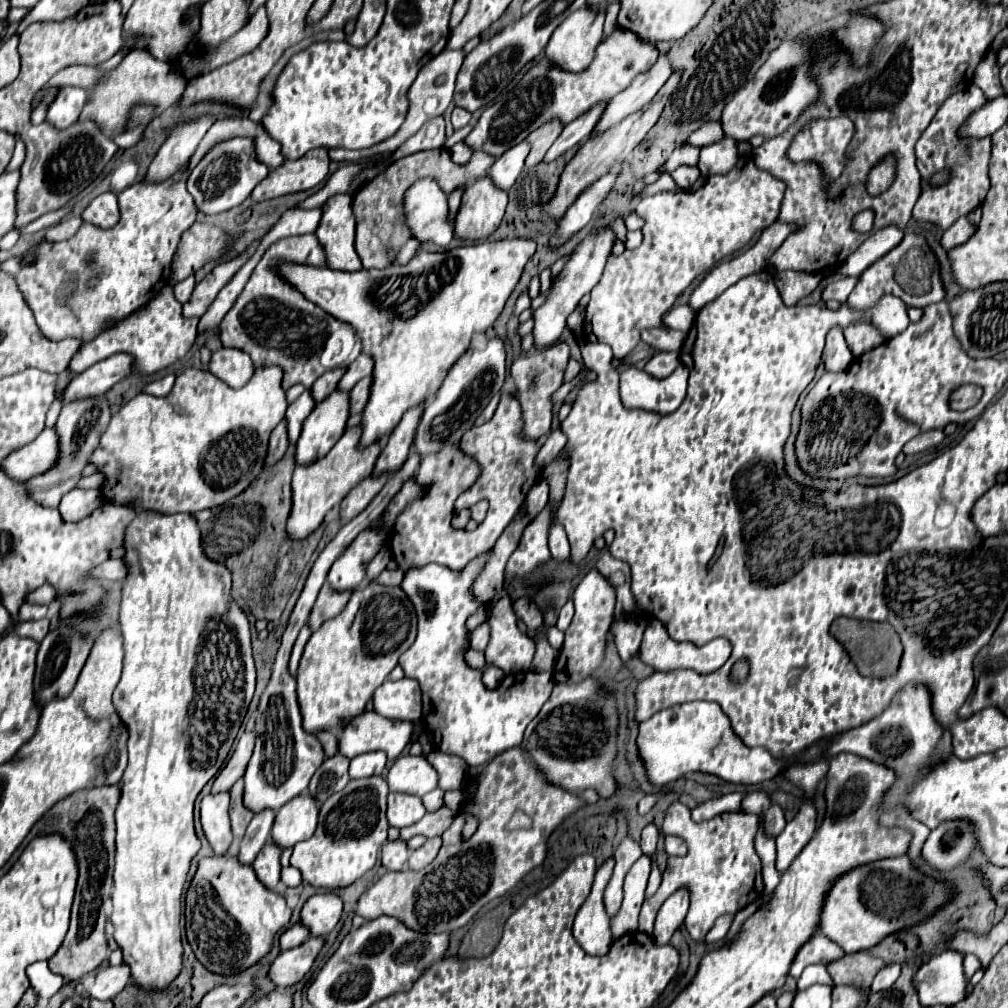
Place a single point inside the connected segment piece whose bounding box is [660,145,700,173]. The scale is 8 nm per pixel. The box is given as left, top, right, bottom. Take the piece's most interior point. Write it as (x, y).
(685, 154)

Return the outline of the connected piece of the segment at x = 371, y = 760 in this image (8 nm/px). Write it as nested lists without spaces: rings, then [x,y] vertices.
[[[384,751],[362,753],[350,761],[350,779],[364,779],[364,777],[380,775],[384,767],[386,767]]]

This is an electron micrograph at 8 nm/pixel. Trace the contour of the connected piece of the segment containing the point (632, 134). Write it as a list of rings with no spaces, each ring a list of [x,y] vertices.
[[[676,71],[676,73],[664,83],[664,87],[656,93],[656,97],[654,97],[650,103],[646,103],[640,111],[628,115],[626,119],[622,119],[620,123],[612,125],[612,127],[606,129],[606,131],[594,133],[590,139],[584,141],[584,145],[582,145],[580,151],[572,157],[572,161],[566,165],[566,169],[564,169],[564,173],[562,173],[562,177],[560,177],[560,187],[556,189],[556,199],[552,199],[552,203],[548,203],[548,207],[546,207],[546,211],[548,211],[552,217],[560,219],[560,217],[566,213],[566,209],[576,201],[576,197],[580,195],[580,191],[584,191],[588,185],[592,185],[592,183],[598,181],[602,175],[606,175],[612,167],[624,163],[624,161],[630,157],[632,149],[634,149],[638,143],[642,143],[642,139],[646,137],[646,133],[658,123],[658,119],[660,119],[660,115],[662,115],[668,99],[670,99],[672,93],[678,89],[680,75],[682,75],[682,71]]]

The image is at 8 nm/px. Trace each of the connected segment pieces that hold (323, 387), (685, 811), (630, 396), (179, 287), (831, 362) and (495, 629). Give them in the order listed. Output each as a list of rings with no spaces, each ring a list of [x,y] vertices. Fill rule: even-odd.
[[[340,367],[340,369],[332,369],[328,373],[324,373],[320,379],[316,379],[316,383],[312,385],[312,395],[316,401],[328,397],[336,387],[338,387],[338,381],[342,379],[342,375],[346,373],[346,367]]]
[[[674,800],[662,824],[664,833],[674,833],[688,843],[686,857],[670,857],[668,869],[662,875],[660,889],[643,902],[638,930],[652,935],[660,905],[678,889],[690,891],[690,908],[686,915],[686,929],[694,941],[704,941],[714,921],[724,913],[738,913],[763,893],[762,865],[754,847],[758,817],[752,813],[724,813],[704,823],[694,823],[689,809]]]
[[[680,365],[668,379],[652,379],[646,371],[628,367],[620,373],[620,401],[628,409],[674,413],[686,397],[688,369]]]
[[[188,277],[188,279],[180,281],[180,283],[176,283],[174,285],[174,297],[176,297],[176,301],[178,303],[186,303],[190,299],[190,295],[192,295],[192,289],[194,289],[194,277]]]
[[[832,327],[826,335],[826,347],[822,361],[826,365],[826,371],[844,371],[852,363],[852,351],[848,351],[848,345],[844,343],[844,335],[840,327]]]
[[[500,595],[490,607],[490,643],[484,651],[486,665],[500,667],[506,675],[528,671],[536,645],[526,637],[516,625],[516,615],[512,611],[512,601],[508,595]]]

